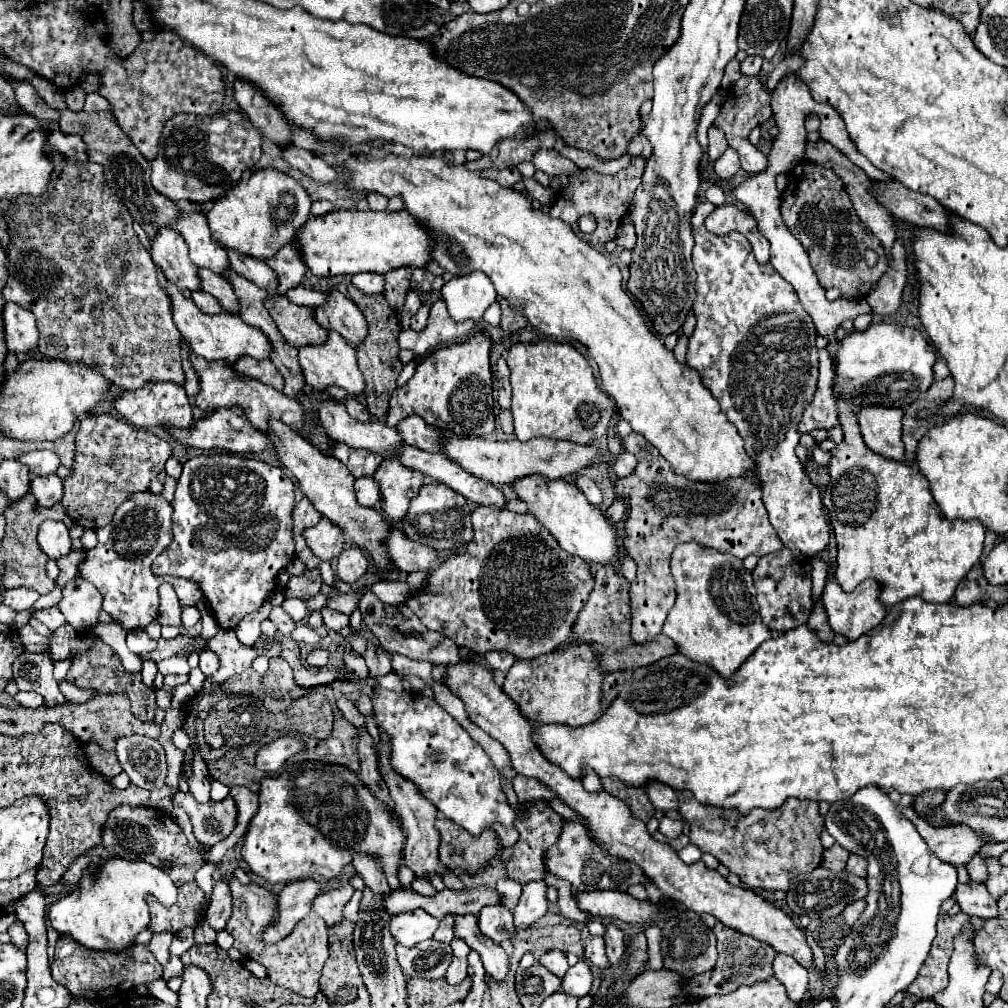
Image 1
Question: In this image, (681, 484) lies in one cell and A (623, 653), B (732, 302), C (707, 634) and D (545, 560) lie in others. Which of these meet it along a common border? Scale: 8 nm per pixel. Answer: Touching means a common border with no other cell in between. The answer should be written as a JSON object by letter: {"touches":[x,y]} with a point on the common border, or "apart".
{"A":{"touches":[629,622]},"B":{"touches":[769,519]},"C":{"touches":[673,577]},"D":"apart"}

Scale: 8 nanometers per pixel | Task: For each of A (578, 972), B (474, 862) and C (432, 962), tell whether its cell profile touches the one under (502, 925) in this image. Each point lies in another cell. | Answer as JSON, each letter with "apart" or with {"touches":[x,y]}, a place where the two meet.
{"A":"apart","B":"apart","C":"apart"}

